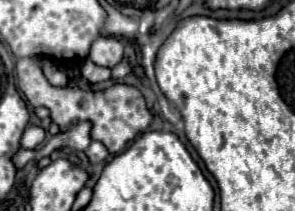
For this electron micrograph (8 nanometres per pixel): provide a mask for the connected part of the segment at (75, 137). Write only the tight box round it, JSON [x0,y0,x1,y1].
[39,123,91,157]

